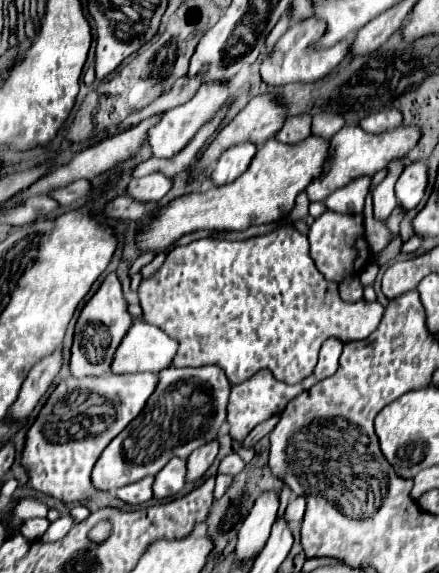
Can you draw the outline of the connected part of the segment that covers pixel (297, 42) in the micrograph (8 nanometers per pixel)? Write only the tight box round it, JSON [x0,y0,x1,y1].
[259,16,353,86]

